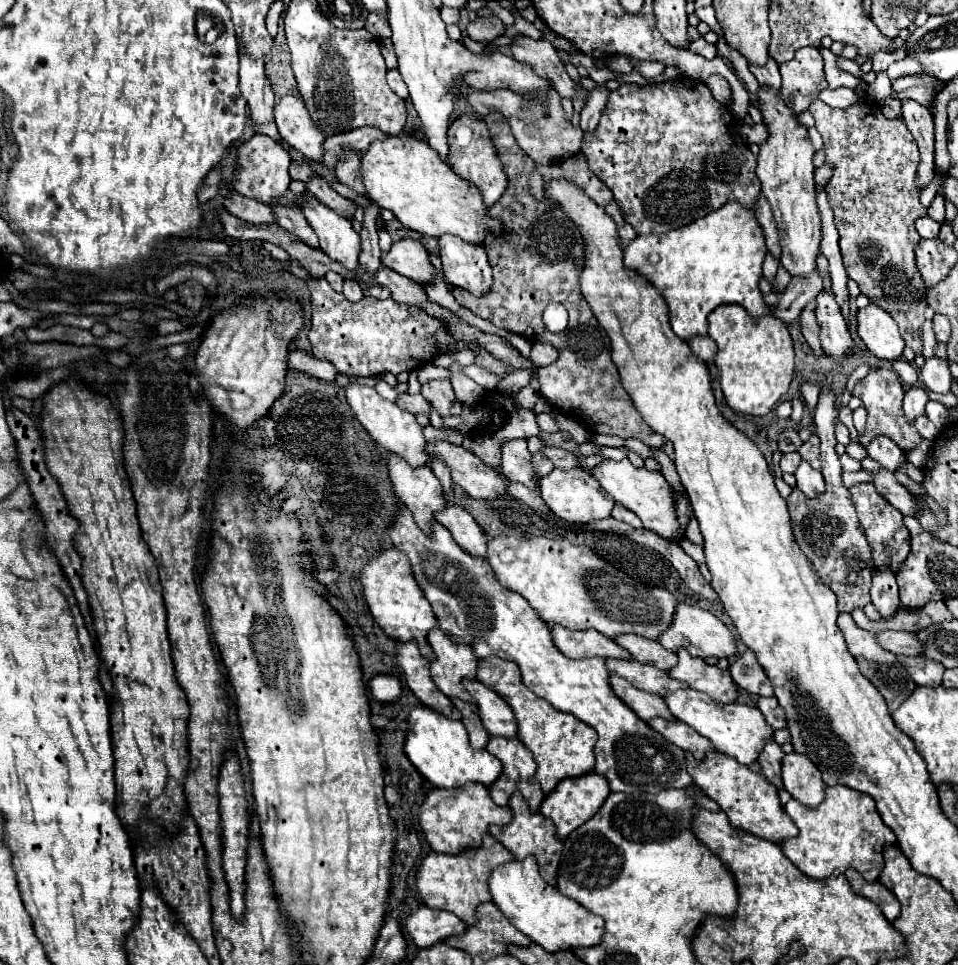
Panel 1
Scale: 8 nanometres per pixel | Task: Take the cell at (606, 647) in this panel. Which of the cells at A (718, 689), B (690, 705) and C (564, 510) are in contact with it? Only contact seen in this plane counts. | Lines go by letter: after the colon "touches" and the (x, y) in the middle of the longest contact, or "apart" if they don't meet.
A: apart
B: apart
C: apart

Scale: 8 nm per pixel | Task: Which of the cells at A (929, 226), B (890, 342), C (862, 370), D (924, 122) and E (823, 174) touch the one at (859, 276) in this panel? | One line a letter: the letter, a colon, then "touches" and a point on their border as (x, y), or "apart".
A: touches (915, 225)
B: touches (891, 318)
C: apart
D: touches (918, 149)
E: touches (832, 172)

